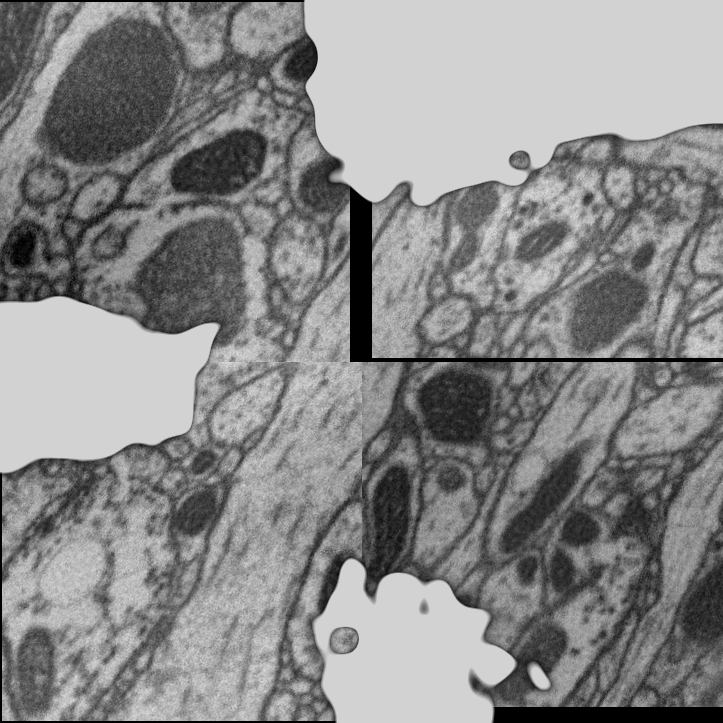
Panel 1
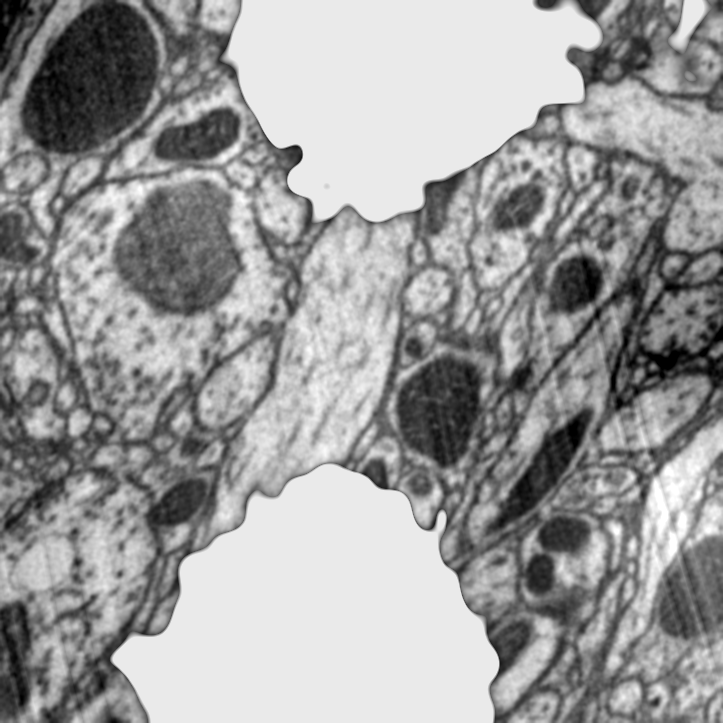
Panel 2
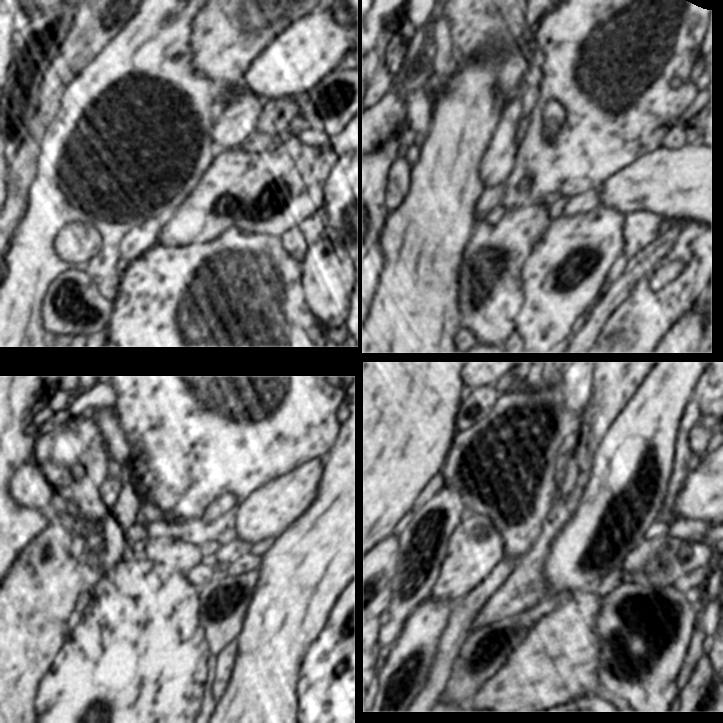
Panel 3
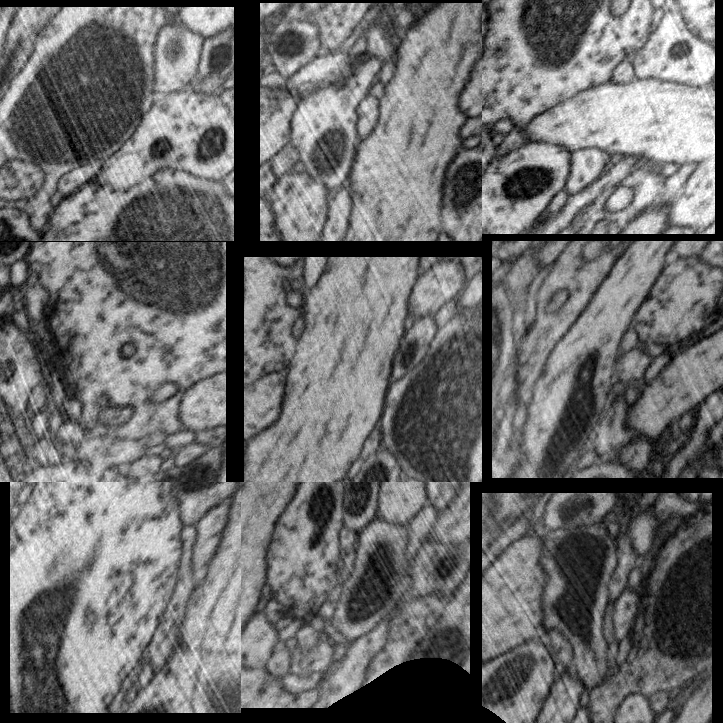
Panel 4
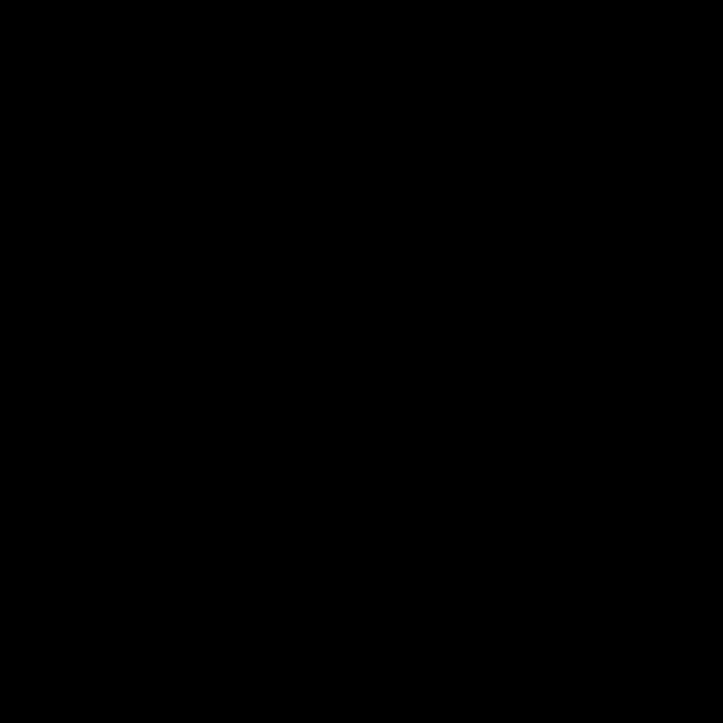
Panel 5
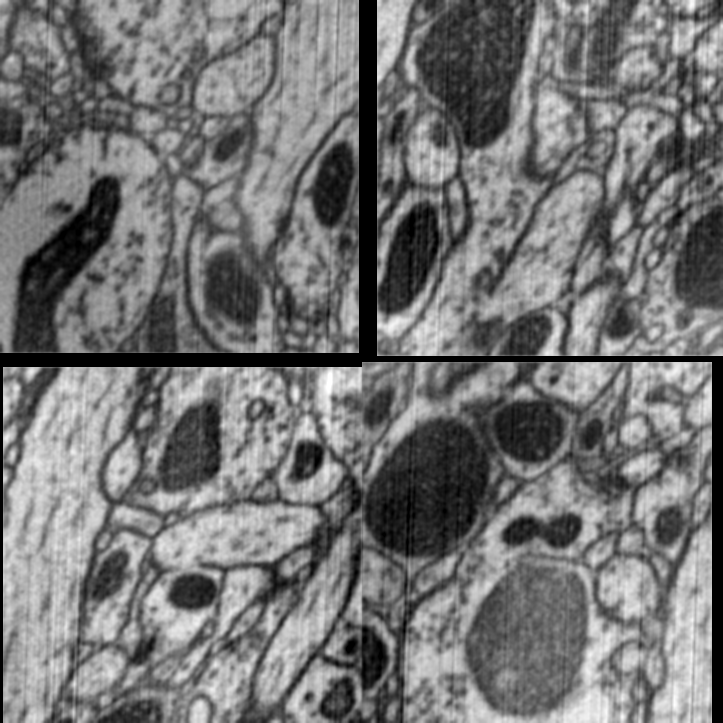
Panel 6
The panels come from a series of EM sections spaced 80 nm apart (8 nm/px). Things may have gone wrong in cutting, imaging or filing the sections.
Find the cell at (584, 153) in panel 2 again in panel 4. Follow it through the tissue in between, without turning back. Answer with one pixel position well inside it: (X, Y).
(586, 166)

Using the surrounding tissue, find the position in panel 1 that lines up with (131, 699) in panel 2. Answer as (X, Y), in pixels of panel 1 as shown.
(158, 711)

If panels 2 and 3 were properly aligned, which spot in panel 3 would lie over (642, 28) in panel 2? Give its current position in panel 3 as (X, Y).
(702, 96)

